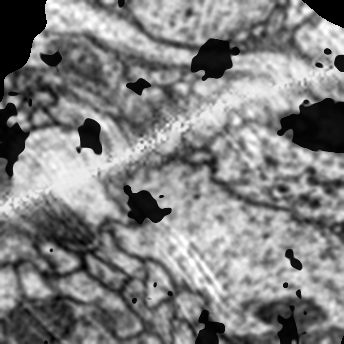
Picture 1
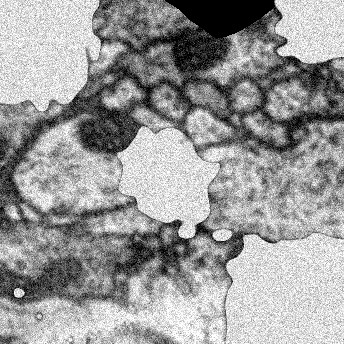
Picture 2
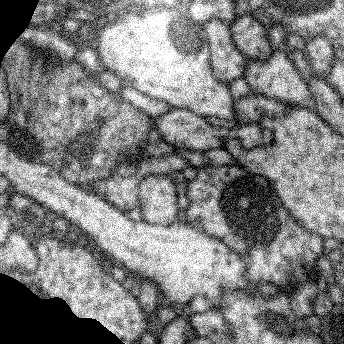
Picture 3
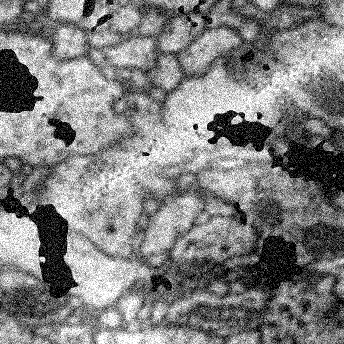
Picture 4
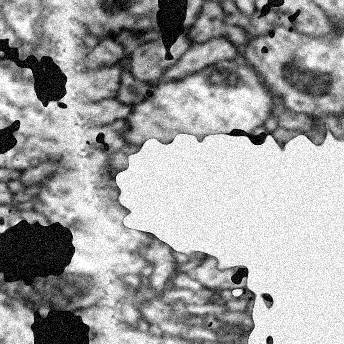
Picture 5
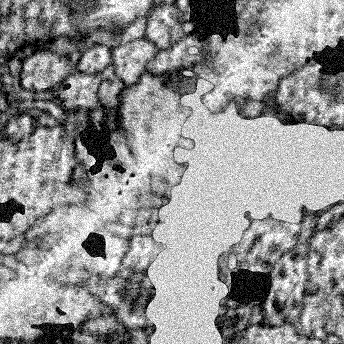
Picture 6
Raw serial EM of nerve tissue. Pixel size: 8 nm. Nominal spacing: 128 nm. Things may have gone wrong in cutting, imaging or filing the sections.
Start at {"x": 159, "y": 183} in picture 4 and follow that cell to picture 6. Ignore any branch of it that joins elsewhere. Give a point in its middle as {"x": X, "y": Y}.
{"x": 138, "y": 218}

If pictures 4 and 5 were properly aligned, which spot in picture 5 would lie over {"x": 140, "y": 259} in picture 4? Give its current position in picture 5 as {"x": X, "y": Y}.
{"x": 157, "y": 272}

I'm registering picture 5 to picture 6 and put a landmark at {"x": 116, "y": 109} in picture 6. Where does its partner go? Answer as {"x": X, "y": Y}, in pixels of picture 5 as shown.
{"x": 114, "y": 103}

